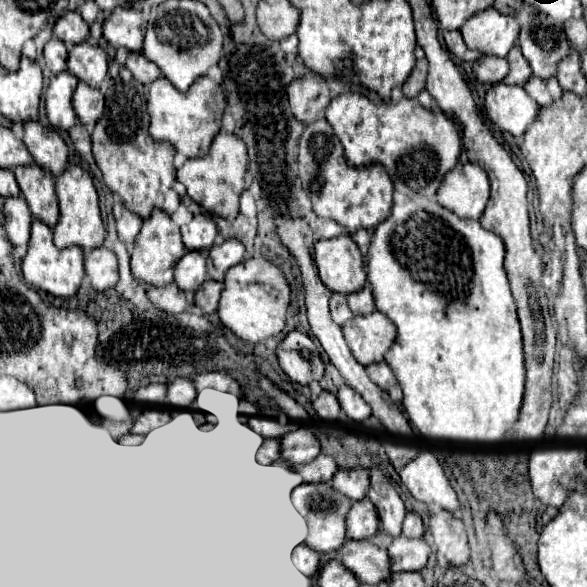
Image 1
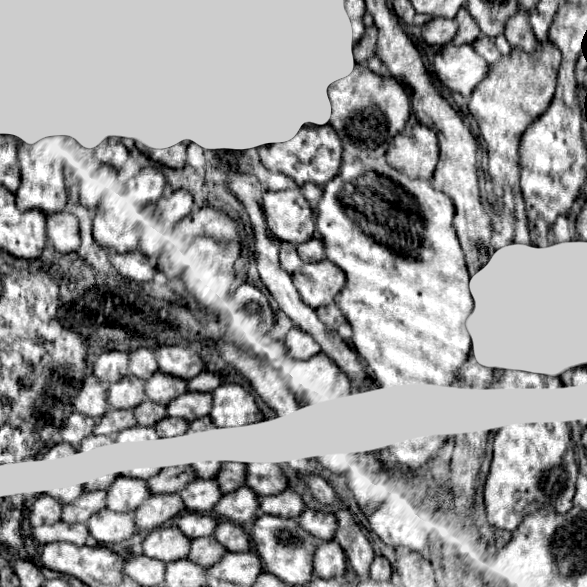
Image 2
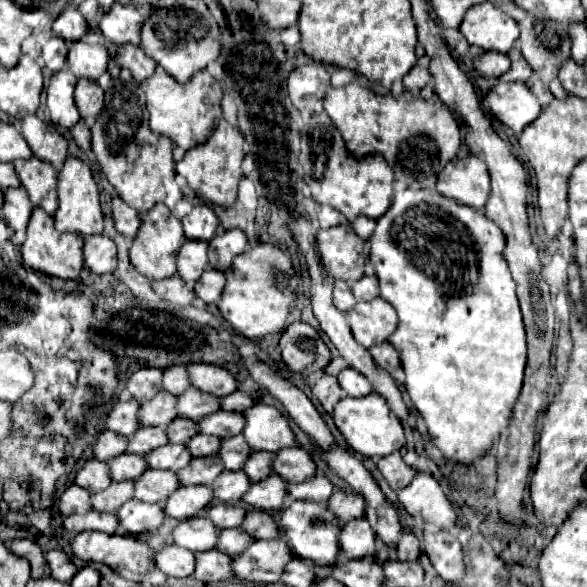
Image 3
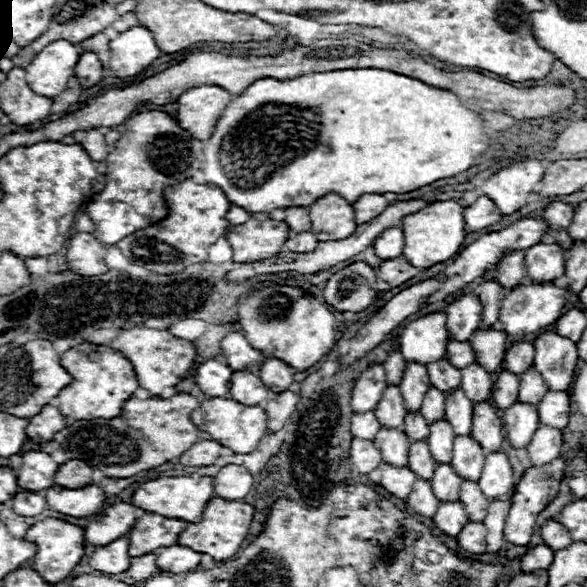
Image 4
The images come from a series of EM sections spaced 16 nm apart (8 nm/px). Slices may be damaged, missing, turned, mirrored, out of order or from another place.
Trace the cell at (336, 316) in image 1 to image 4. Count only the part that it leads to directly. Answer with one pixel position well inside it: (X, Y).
(304, 242)

